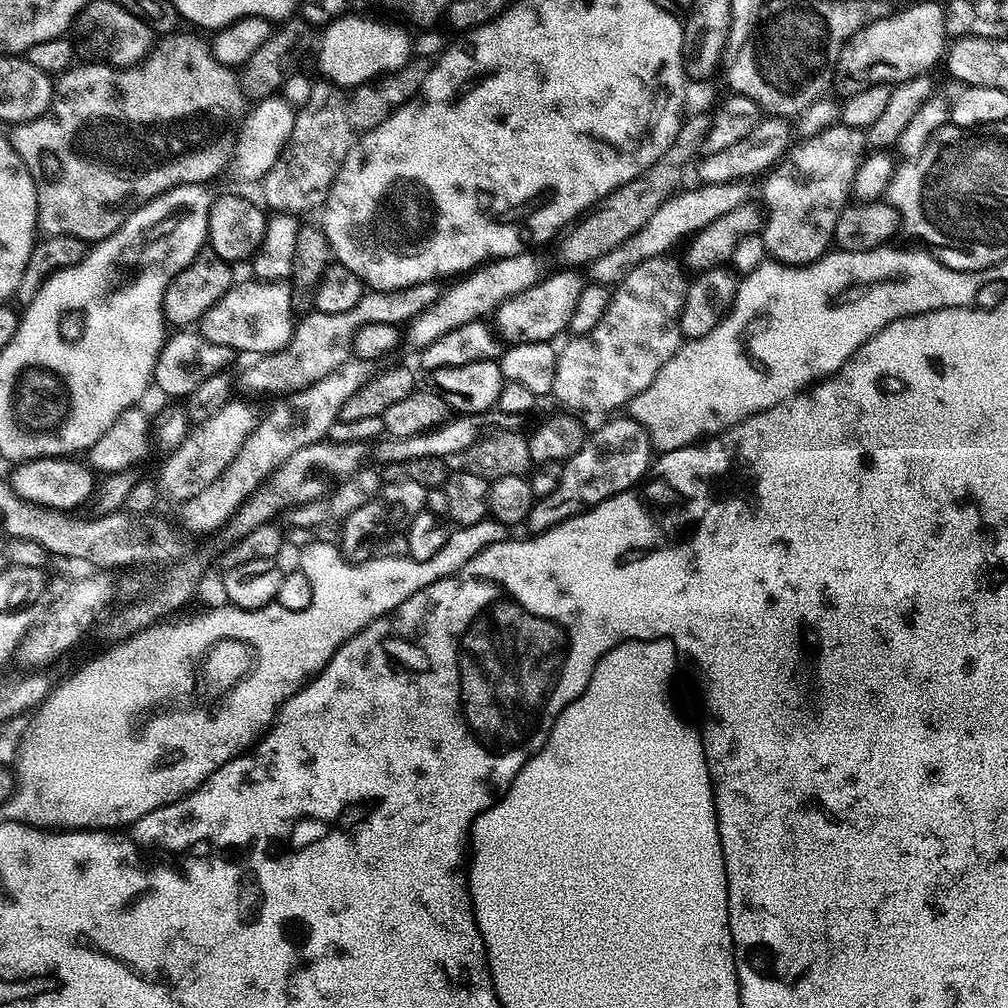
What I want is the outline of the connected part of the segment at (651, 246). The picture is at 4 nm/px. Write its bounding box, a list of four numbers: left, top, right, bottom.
[588,180,752,286]

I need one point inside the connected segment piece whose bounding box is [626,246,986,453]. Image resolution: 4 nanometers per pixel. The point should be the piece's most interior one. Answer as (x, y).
(790, 325)

